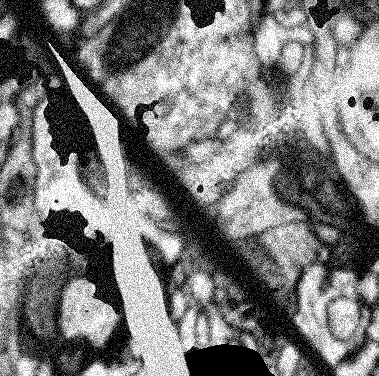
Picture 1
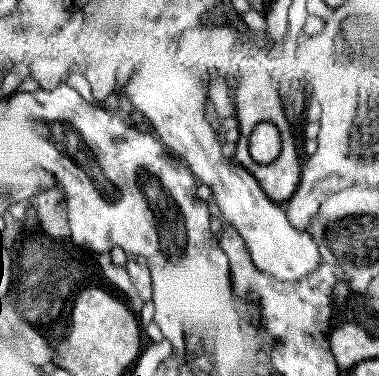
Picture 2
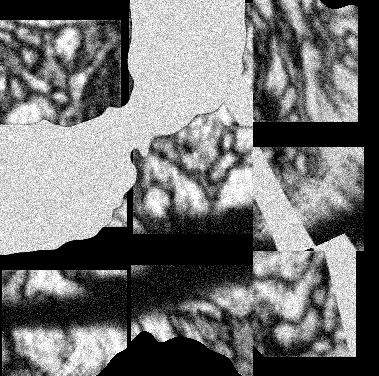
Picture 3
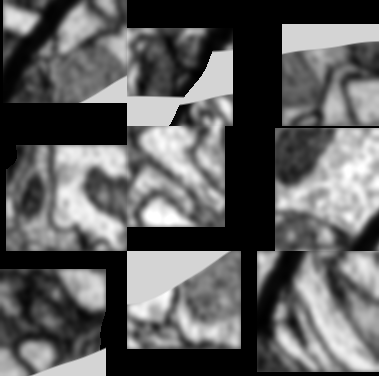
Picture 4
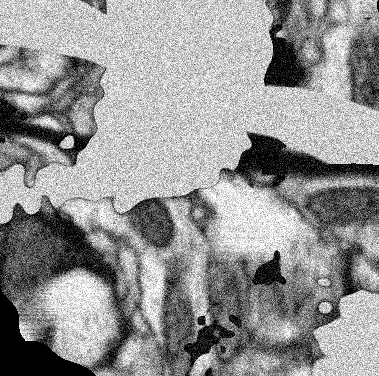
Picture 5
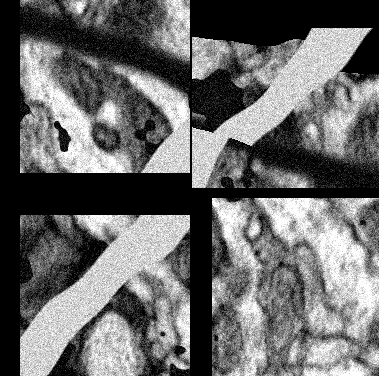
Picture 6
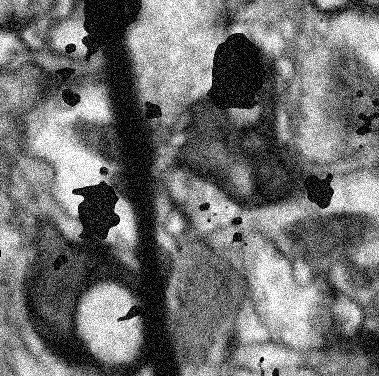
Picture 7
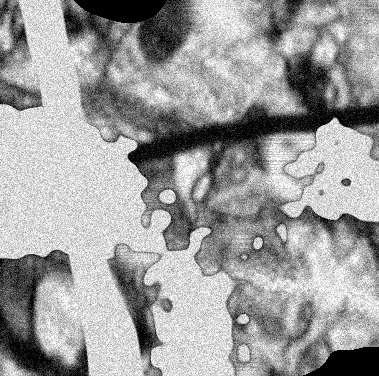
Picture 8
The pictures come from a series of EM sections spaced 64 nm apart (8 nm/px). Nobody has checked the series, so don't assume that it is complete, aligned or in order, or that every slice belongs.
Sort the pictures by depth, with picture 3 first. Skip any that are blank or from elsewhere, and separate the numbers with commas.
3, 4, 1, 8, 7, 6, 5, 2

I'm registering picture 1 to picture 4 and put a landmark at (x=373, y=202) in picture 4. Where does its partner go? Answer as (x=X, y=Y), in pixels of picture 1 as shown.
(x=205, y=102)

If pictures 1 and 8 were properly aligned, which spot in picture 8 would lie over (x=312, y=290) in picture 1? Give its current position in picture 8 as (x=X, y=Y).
(x=325, y=256)

